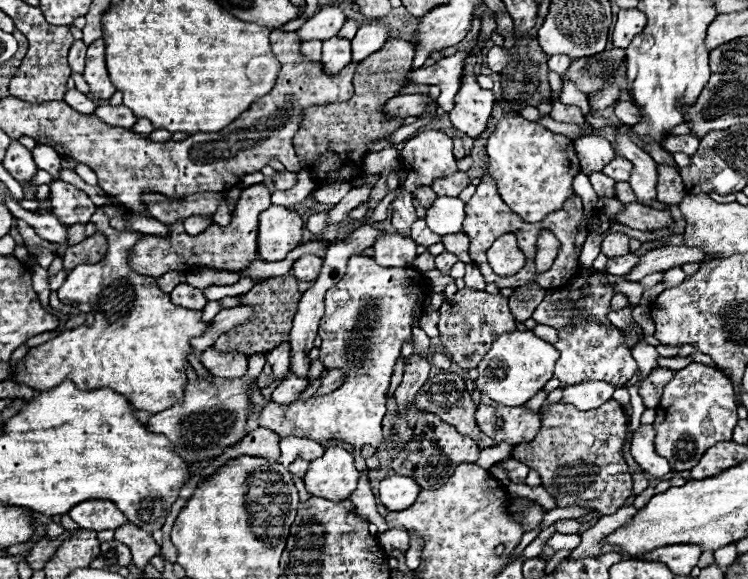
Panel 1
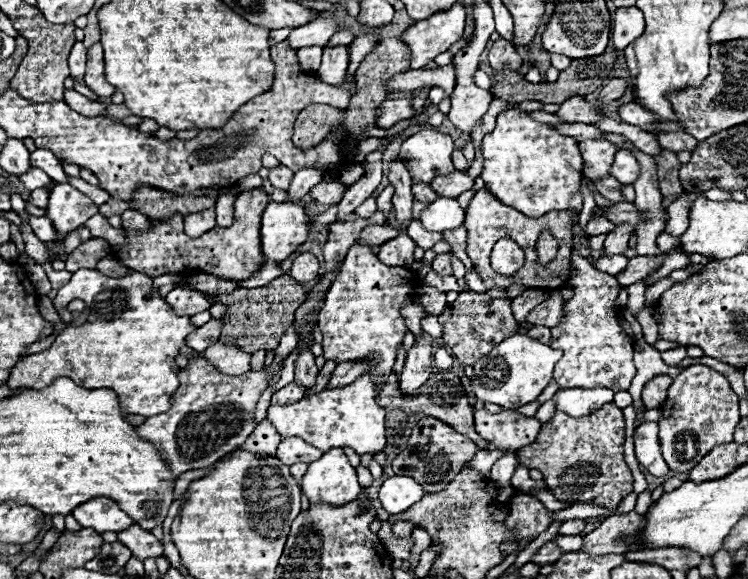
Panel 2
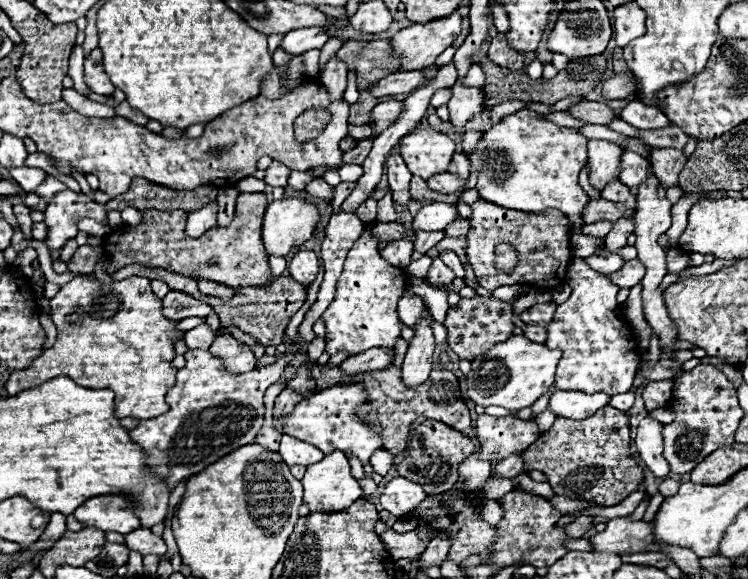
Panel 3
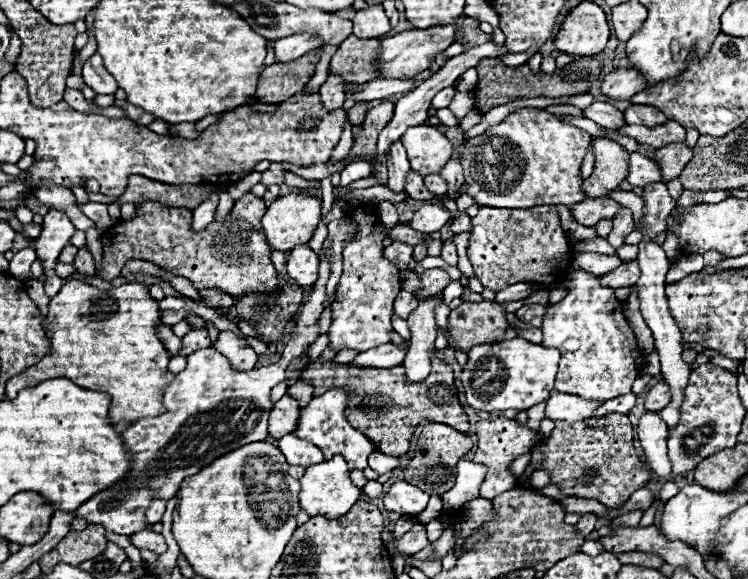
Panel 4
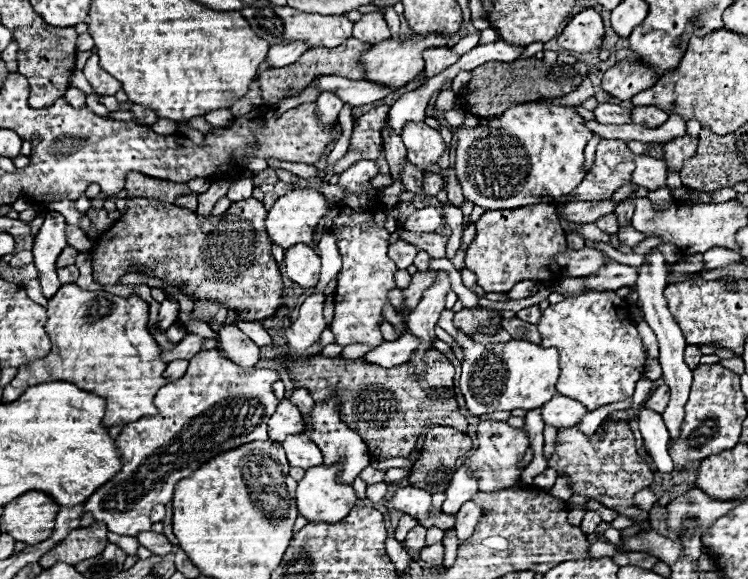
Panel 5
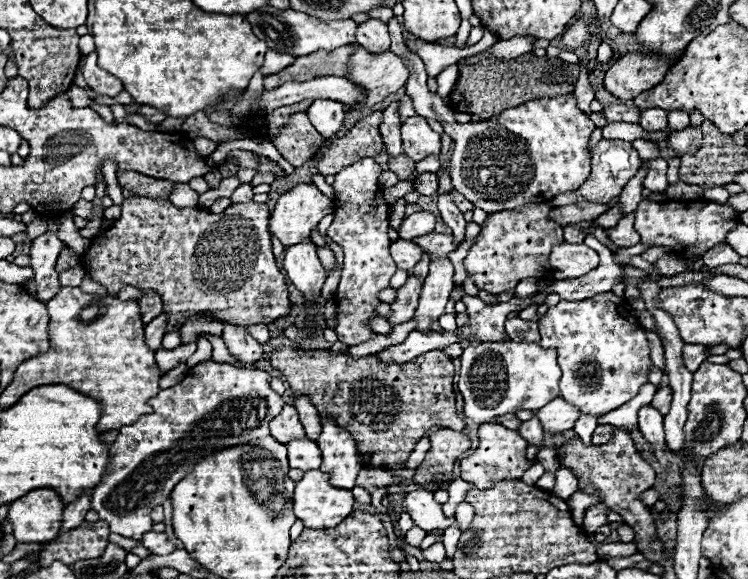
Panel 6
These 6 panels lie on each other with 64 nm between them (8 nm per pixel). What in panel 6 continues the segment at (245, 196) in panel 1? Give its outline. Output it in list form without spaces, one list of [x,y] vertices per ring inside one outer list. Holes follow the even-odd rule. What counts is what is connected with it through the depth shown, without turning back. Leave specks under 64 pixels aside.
[[[132,196],[124,200],[120,220],[116,220],[112,228],[92,240],[82,264],[88,268],[90,276],[112,296],[116,296],[124,284],[158,290],[170,318],[166,332],[180,330],[192,314],[208,314],[236,326],[268,324],[290,312],[286,278],[278,270],[276,258],[272,254],[268,218],[268,206],[254,200],[232,204],[224,212],[212,214],[200,208],[176,208],[168,200]]]

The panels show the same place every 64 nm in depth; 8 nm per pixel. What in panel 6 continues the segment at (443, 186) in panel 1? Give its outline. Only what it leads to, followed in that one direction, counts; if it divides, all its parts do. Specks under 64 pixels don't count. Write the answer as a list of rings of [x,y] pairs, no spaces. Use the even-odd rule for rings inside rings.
[[[424,172],[414,182],[414,190],[422,196],[432,196],[438,190],[438,176],[434,172]]]

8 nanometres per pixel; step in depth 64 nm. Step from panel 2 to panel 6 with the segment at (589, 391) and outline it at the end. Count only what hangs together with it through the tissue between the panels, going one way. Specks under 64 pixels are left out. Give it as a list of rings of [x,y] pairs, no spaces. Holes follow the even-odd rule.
[[[558,396],[556,400],[550,400],[550,404],[540,408],[536,412],[536,416],[540,418],[546,432],[560,434],[564,430],[572,430],[574,422],[582,416],[582,412],[578,412],[578,408],[566,404],[566,400],[562,400],[562,396]]]

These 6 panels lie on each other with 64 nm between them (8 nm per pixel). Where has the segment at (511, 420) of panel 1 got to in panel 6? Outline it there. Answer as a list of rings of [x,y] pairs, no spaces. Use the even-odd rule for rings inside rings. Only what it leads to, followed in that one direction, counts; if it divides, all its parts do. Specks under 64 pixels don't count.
[[[486,422],[486,424],[480,424],[478,438],[480,438],[480,444],[476,452],[460,462],[462,478],[466,482],[472,482],[476,488],[492,488],[502,480],[516,480],[530,468],[530,460],[524,458],[526,456],[524,450],[528,442],[518,434],[518,430],[508,430],[500,424]]]

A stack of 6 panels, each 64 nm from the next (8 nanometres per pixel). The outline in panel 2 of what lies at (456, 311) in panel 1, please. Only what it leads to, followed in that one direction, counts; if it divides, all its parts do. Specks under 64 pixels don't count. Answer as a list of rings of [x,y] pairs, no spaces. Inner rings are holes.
[[[472,290],[460,292],[460,296],[454,302],[446,304],[446,308],[440,314],[440,326],[446,348],[464,366],[474,366],[500,340],[514,336],[518,332],[518,322],[512,316],[508,298],[492,298],[488,294],[480,294]]]

